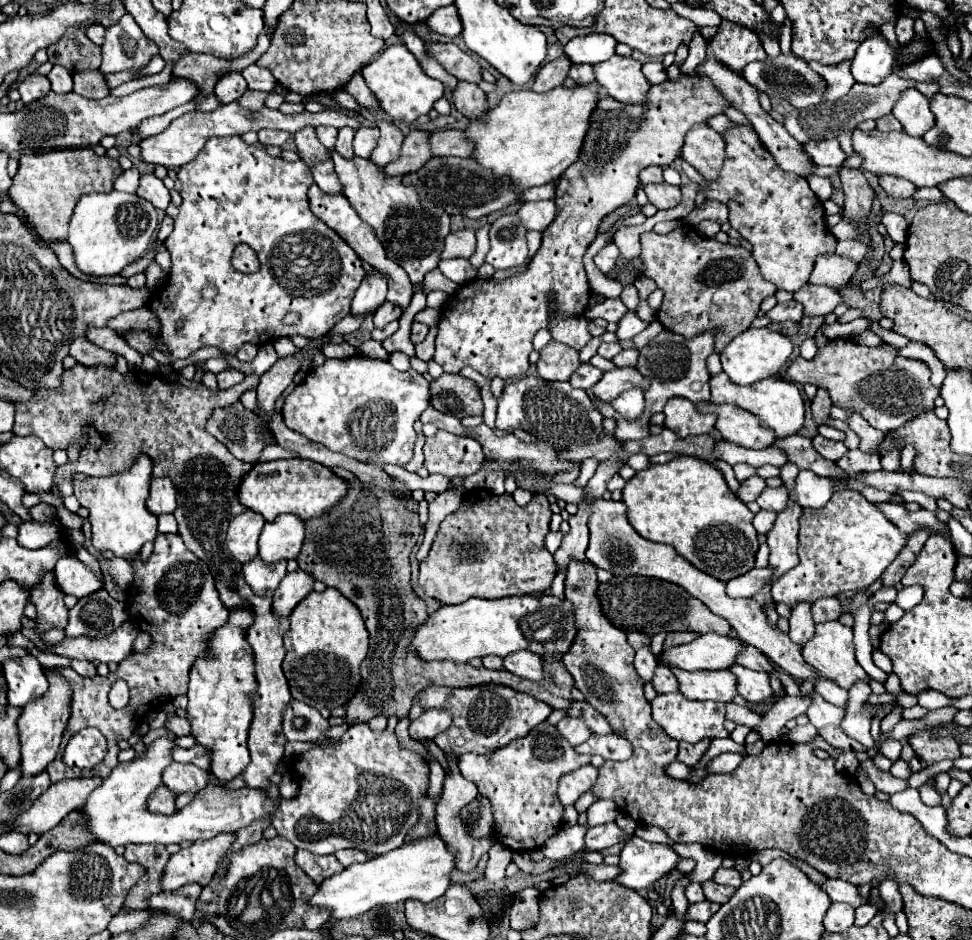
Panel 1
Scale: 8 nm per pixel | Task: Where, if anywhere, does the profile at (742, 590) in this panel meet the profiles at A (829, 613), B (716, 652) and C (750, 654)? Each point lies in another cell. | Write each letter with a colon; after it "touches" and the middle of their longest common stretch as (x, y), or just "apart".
A: apart
B: apart
C: apart

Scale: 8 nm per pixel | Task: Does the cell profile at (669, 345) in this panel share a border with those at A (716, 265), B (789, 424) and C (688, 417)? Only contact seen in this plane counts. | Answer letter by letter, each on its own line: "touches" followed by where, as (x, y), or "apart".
A: touches (694, 335)
B: touches (709, 388)
C: touches (681, 397)

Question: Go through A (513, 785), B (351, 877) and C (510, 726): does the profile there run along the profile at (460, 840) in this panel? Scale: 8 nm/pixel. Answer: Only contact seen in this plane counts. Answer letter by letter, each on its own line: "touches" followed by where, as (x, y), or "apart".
A: touches (465, 777)
B: touches (449, 847)
C: touches (452, 752)

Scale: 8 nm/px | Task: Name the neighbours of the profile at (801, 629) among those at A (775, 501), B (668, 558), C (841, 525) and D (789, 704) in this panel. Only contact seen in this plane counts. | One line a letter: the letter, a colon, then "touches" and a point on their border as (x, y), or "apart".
A: apart
B: touches (792, 639)
C: touches (802, 600)
D: apart

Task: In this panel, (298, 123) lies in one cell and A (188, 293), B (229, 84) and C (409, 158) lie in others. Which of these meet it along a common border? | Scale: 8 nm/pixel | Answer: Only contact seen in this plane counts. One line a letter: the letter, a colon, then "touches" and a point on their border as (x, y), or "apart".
A: touches (205, 144)
B: touches (229, 102)
C: apart

